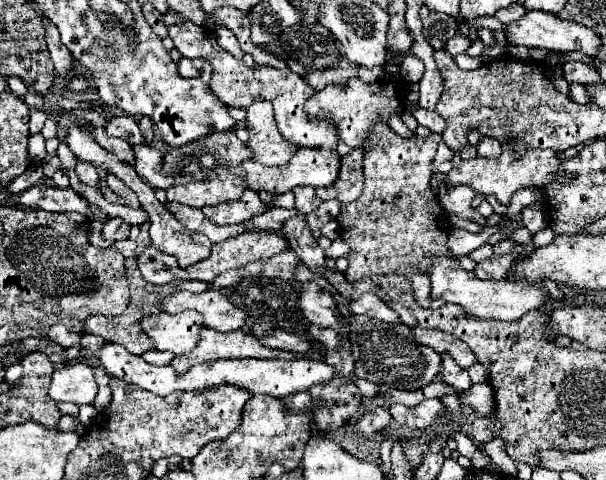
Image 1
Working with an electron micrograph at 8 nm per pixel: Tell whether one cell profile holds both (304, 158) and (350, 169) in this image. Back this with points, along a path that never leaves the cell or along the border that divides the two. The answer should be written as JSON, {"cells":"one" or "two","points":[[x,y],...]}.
{"cells":"two","points":[[315,189],[331,186],[333,185],[333,183],[335,183],[335,181],[337,181],[338,174],[340,173],[342,158]]}

